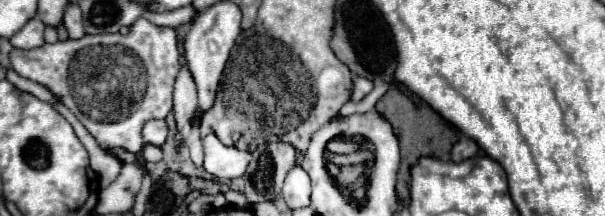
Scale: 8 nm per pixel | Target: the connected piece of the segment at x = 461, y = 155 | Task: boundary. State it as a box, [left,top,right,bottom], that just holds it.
[450,136,478,162]

